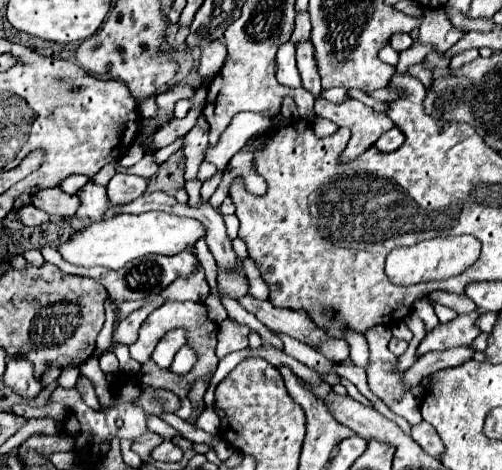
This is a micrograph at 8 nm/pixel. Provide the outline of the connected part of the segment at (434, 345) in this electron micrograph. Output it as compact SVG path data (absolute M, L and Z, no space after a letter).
M473 311L473 317L467 315L457 315L453 321L449 323L439 323L431 333L427 333L427 337L421 341L421 345L417 347L417 357L429 353L429 351L437 351L437 349L451 349L457 345L471 345L471 341L479 335L479 329L475 327L475 321L479 319L479 315Z

